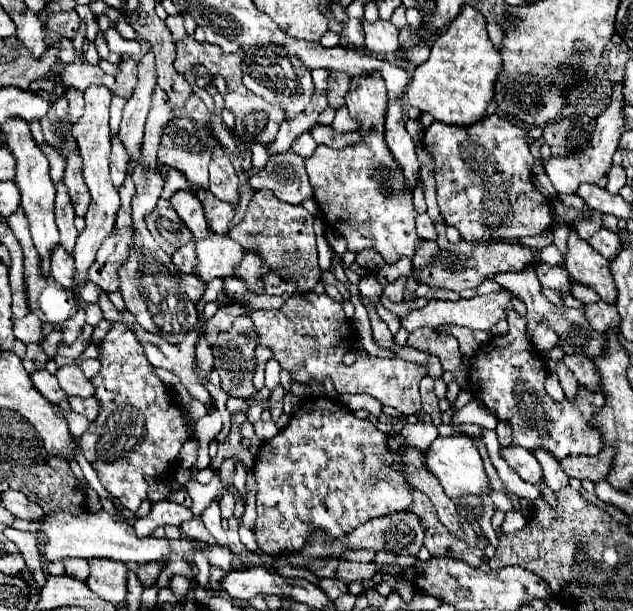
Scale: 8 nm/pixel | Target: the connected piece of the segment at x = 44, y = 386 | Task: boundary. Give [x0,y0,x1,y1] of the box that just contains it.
[31,369,67,405]

